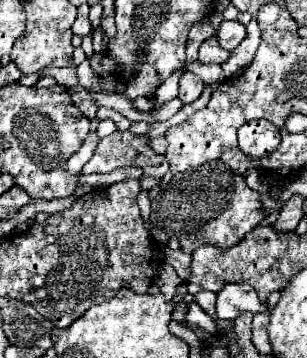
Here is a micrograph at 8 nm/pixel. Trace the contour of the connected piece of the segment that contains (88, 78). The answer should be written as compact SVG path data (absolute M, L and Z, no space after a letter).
M90 60L89 65L79 65L76 67L78 74L79 84L85 87L87 90L94 90L96 92L102 92L102 80L97 77L91 69Z

